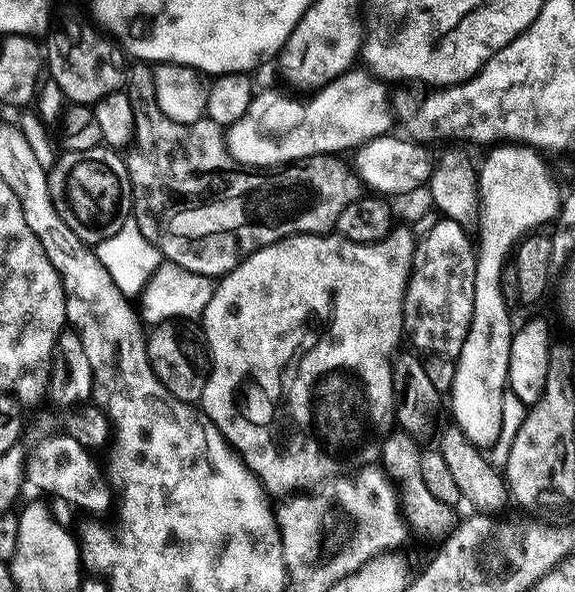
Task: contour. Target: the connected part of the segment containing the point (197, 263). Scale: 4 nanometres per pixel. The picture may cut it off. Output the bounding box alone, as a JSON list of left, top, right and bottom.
[124,60,364,279]

